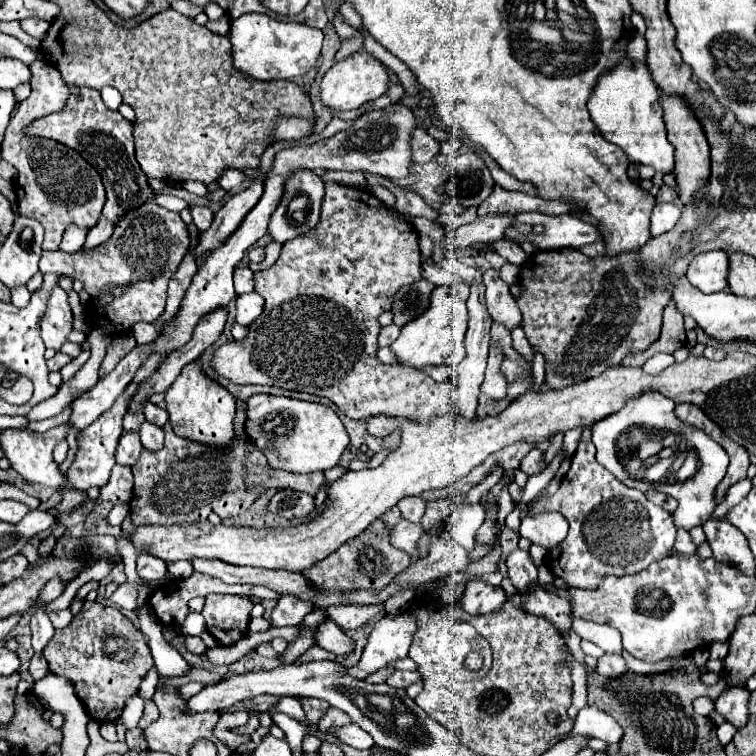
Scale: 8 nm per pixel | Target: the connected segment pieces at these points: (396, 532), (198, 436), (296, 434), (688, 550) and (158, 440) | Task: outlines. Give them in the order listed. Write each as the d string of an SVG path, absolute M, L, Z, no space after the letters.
M400 520L400 524L396 528L392 528L392 544L396 544L396 548L408 552L410 556L416 556L416 542L422 534L424 534L422 524Z
M200 360L186 364L174 384L166 390L166 410L170 414L172 428L182 438L216 446L228 446L232 442L236 398L224 386L204 374Z
M256 394L248 398L246 434L268 456L272 468L300 474L328 470L336 466L348 446L346 428L332 408L270 394Z
M678 530L676 534L676 542L674 542L674 550L680 552L680 554L694 554L696 552L696 544L692 542L688 530Z
M146 420L140 426L140 438L142 438L142 446L148 448L148 450L162 448L162 444L164 444L164 428L160 428L158 424L152 424L152 422Z

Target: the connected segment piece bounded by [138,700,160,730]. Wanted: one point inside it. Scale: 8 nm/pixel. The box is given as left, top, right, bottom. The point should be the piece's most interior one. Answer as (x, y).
(151, 713)

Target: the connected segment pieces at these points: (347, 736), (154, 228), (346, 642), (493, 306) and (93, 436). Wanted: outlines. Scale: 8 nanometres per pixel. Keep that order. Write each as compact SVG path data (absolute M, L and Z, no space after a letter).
M348 724L340 730L336 730L334 734L340 742L352 746L352 748L358 748L358 750L368 750L372 746L372 736L368 732L364 732L362 728L358 728L356 724Z
M144 202L142 206L126 212L114 226L108 242L80 252L68 254L62 250L42 252L40 272L68 274L84 284L92 296L88 312L94 326L104 326L108 332L126 332L134 322L154 322L166 306L166 288L176 274L184 254L190 248L190 234L180 214L160 208L158 204Z
M324 618L324 622L316 630L316 644L336 656L350 654L354 648L354 642L344 634L344 630L330 618Z
M488 268L482 278L486 284L486 304L492 320L502 322L508 330L516 328L522 322L522 316L516 298L510 294L510 286L500 278L496 268Z
M150 356L148 362L144 364L144 368L140 368L140 372L136 374L136 380L124 390L124 396L120 396L120 400L116 400L116 404L108 412L104 412L96 422L92 422L86 430L82 430L78 434L78 452L76 452L74 461L67 471L68 486L70 488L86 492L92 486L104 486L108 482L110 472L112 472L112 468L116 464L114 450L116 450L120 434L124 432L124 428L122 428L122 414L126 412L128 400L134 394L136 384L142 382L144 378L148 378L150 372L154 372L162 362L164 362L162 356Z

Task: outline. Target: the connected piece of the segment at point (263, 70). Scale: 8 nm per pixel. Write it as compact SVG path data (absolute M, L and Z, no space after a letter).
M244 14L230 22L232 42L232 66L240 74L270 82L270 80L292 80L312 70L322 50L322 30L294 22L278 22L266 14Z

